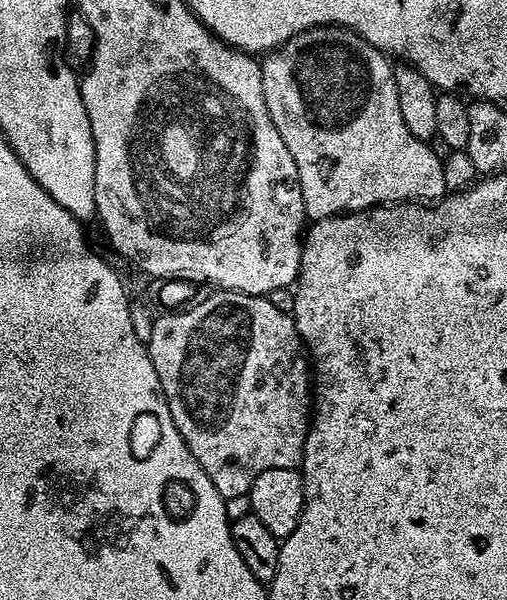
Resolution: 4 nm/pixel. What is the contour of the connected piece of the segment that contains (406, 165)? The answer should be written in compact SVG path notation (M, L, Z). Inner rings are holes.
M335 24L308 28L264 59L260 65L267 114L271 114L279 138L287 142L287 150L295 158L305 214L310 221L390 204L436 202L446 195L442 157L437 157L426 141L415 138L403 122L390 57L368 44L358 32Z

